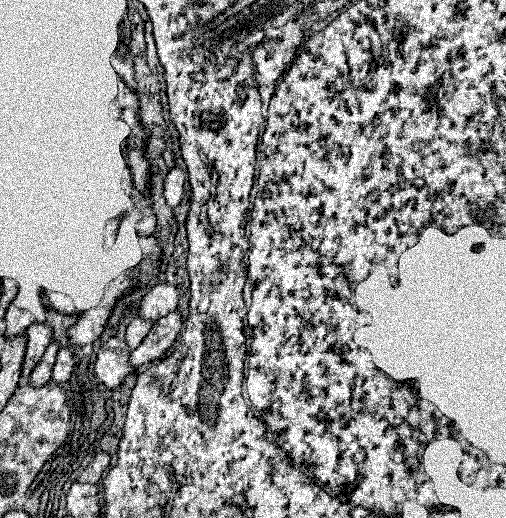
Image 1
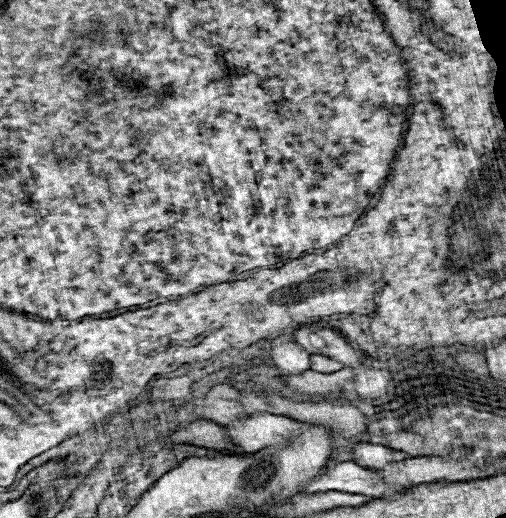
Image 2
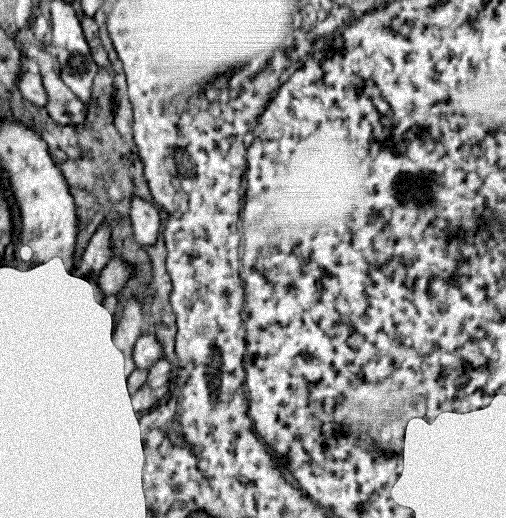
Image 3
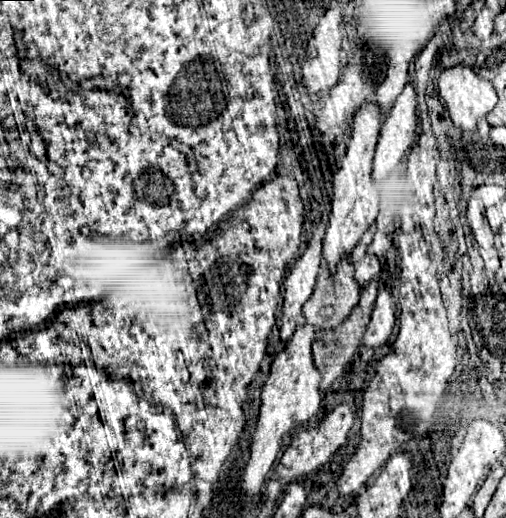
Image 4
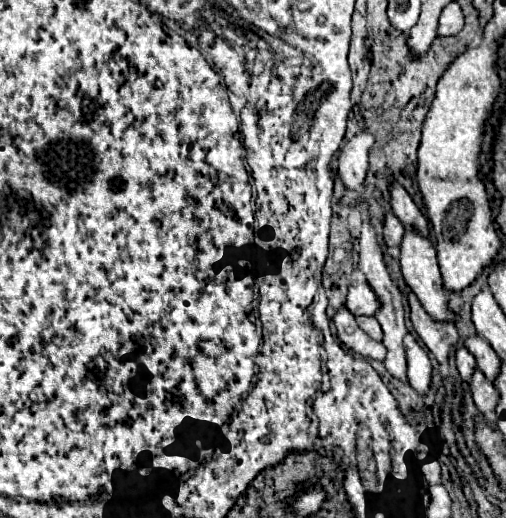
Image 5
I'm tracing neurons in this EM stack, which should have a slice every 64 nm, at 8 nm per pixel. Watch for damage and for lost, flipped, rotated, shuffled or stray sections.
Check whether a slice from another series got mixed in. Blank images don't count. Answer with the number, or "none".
4

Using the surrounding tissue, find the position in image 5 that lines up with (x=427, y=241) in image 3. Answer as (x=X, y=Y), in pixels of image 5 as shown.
(x=66, y=216)

